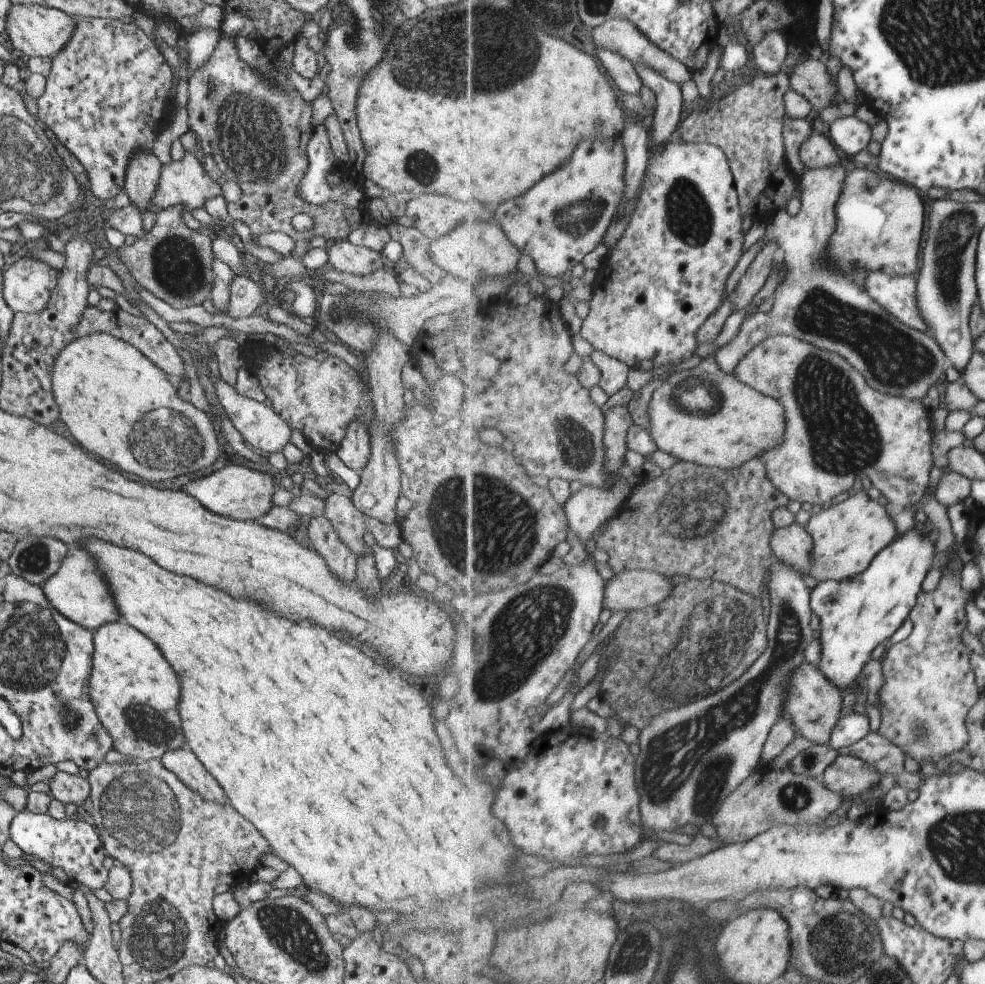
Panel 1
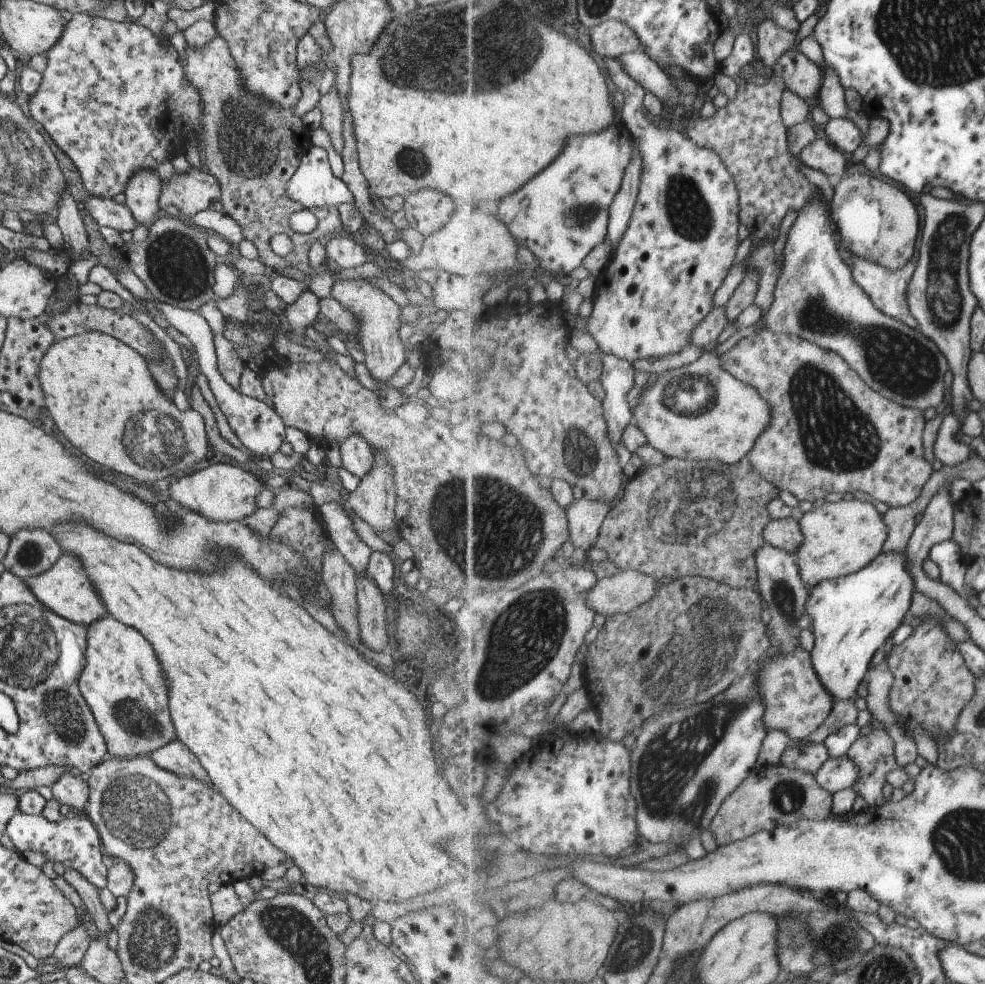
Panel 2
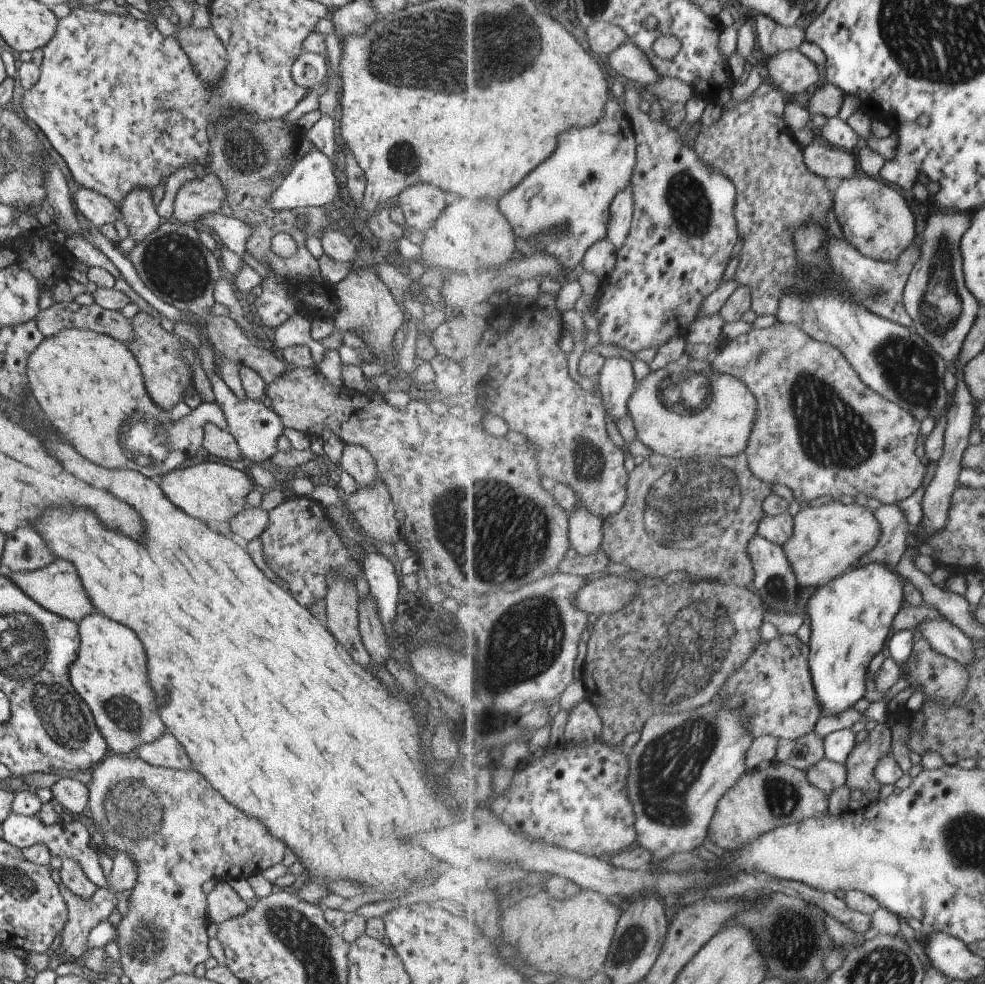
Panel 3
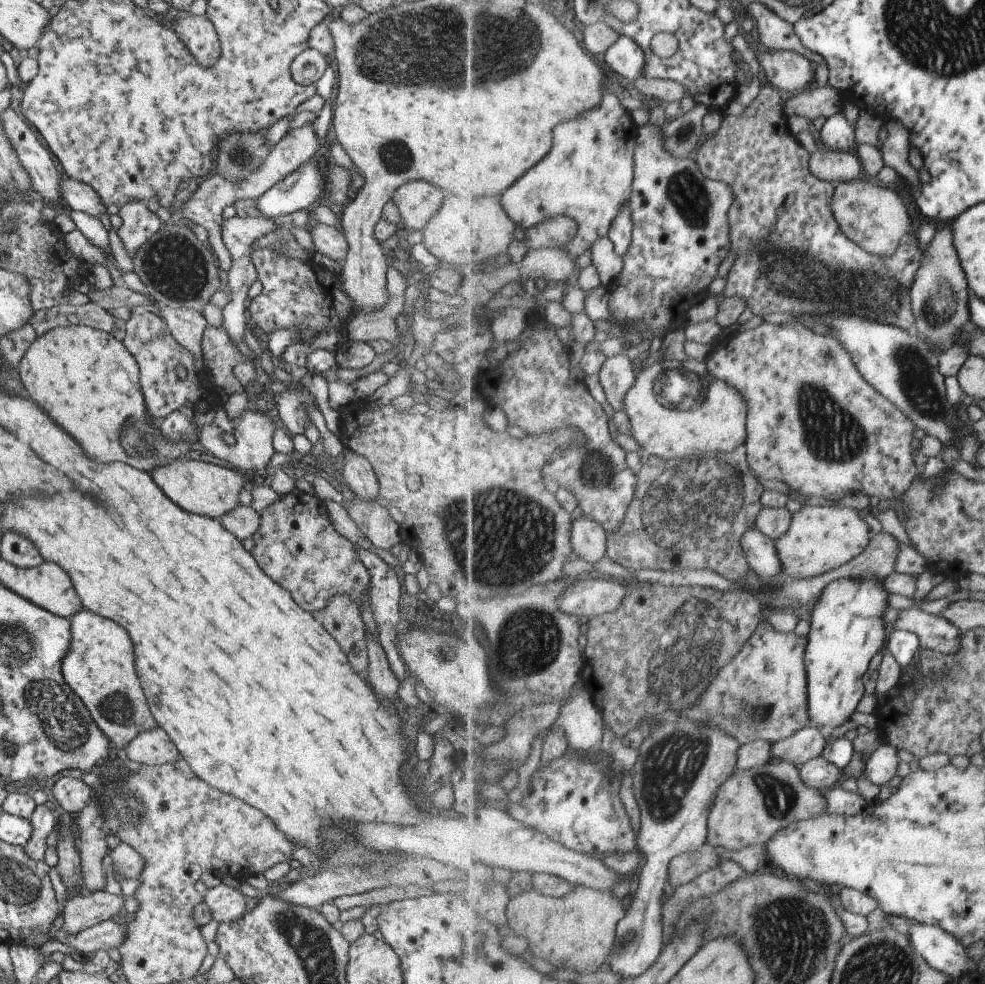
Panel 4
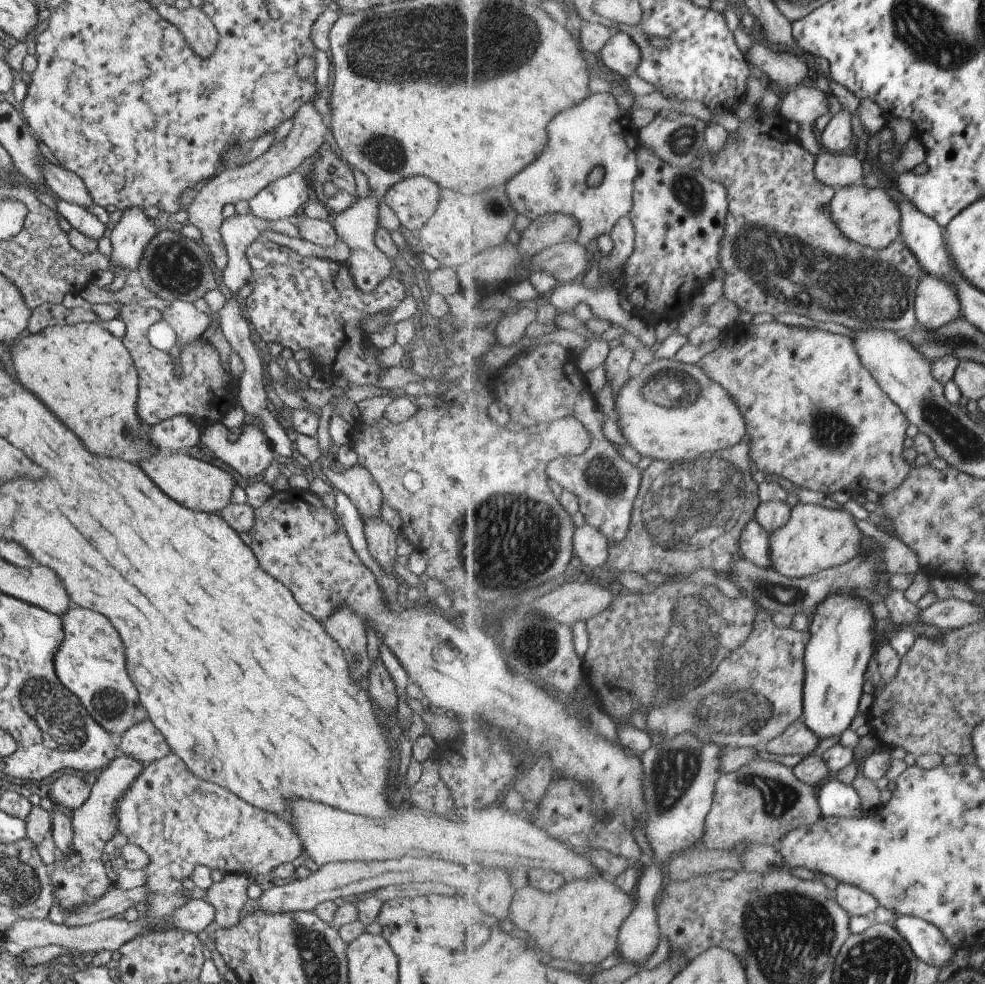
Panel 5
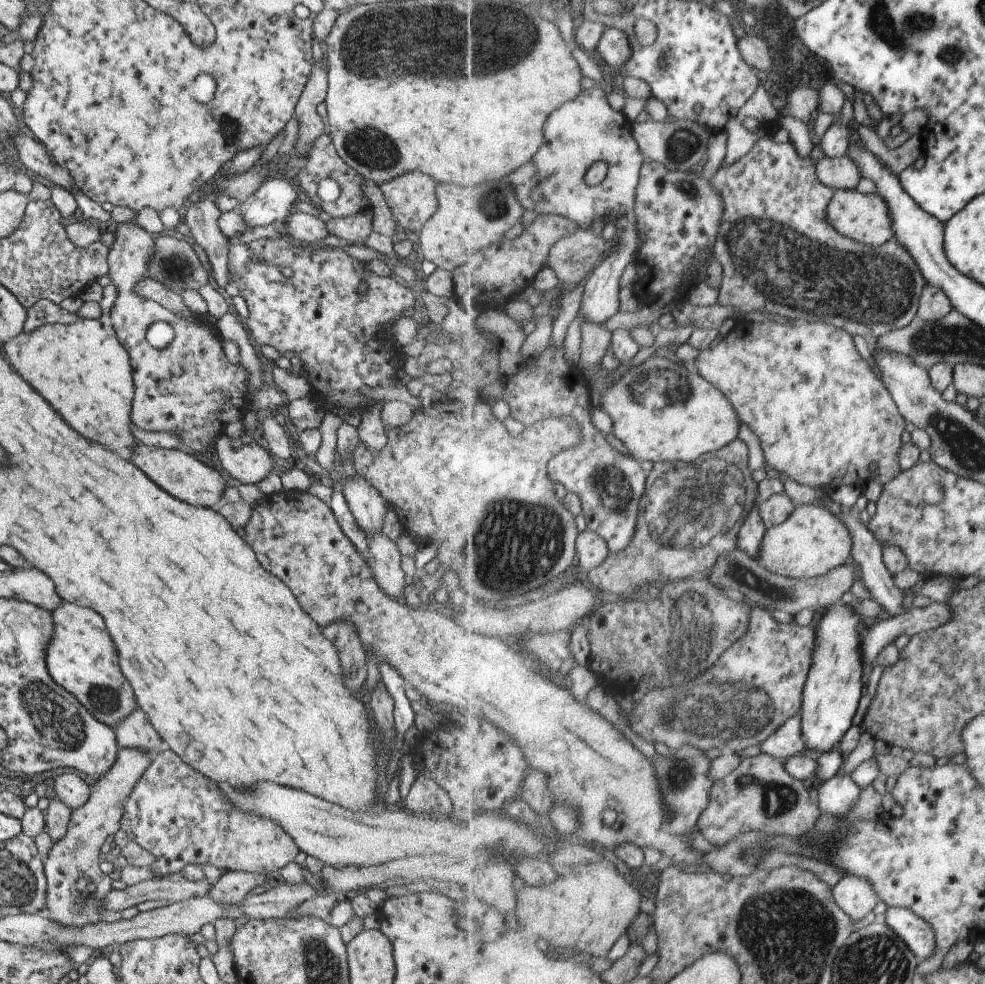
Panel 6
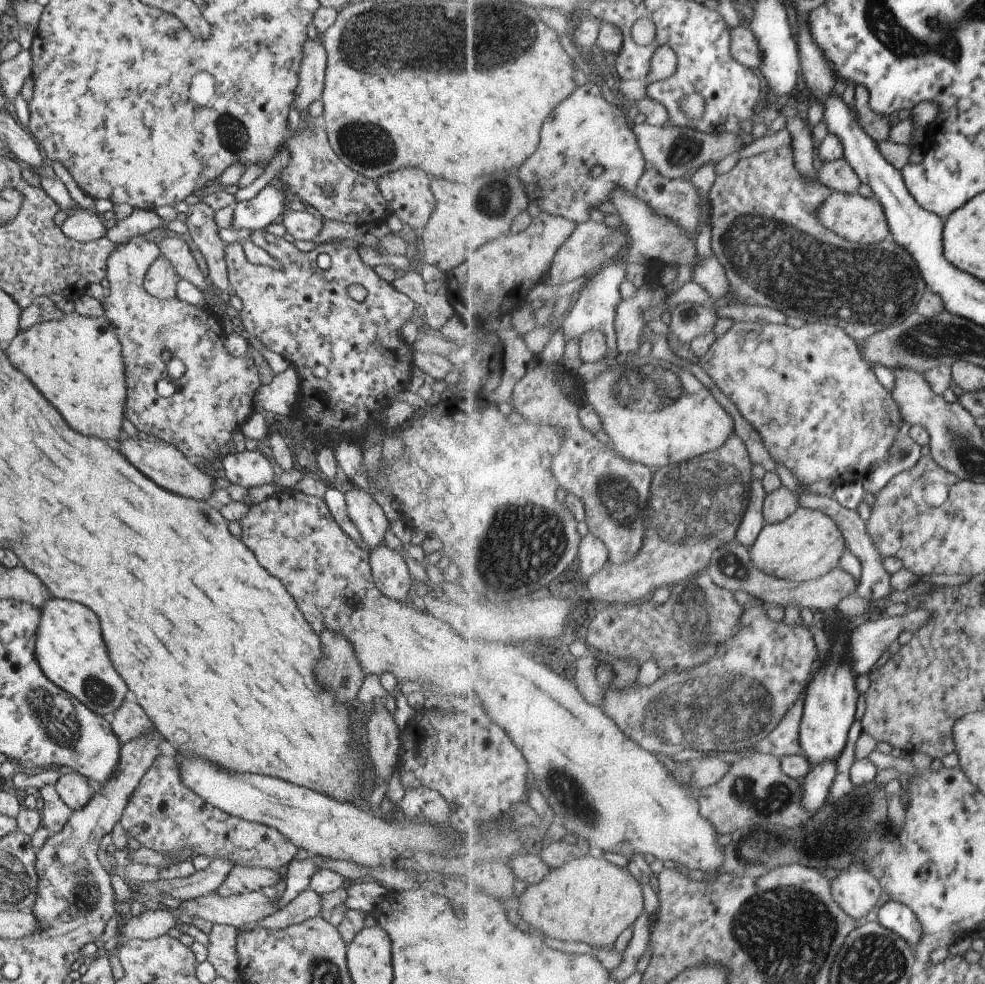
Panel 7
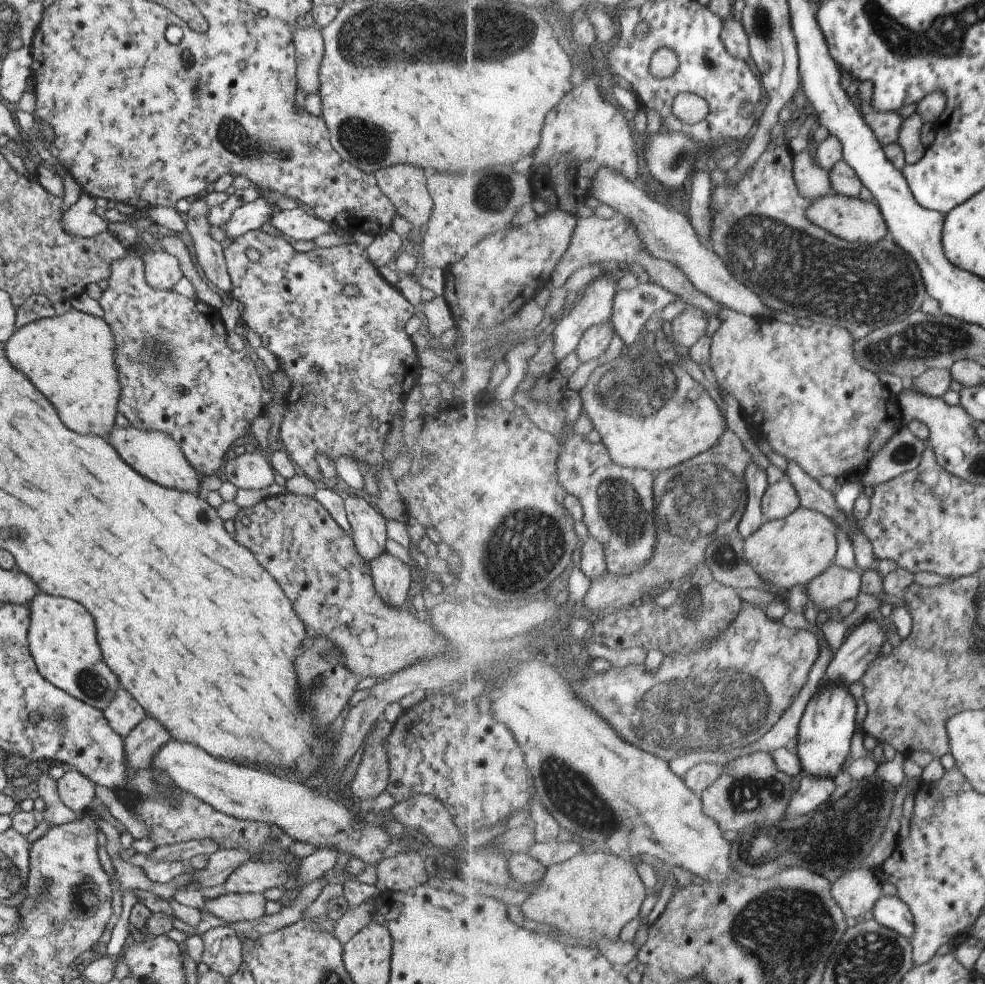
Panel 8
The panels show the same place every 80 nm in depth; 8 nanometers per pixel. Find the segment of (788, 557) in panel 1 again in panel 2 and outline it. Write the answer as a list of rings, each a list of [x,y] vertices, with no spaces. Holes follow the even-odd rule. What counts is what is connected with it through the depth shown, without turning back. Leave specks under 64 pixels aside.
[[[789,517],[783,520],[772,520],[764,530],[764,537],[767,544],[795,556],[804,541],[804,532],[800,527],[800,522]]]

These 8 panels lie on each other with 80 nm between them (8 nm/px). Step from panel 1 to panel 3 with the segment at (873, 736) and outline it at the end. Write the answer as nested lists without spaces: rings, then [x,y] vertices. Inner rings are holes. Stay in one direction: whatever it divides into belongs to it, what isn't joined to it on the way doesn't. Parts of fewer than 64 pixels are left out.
[[[879,723],[869,733],[849,755],[846,784],[851,789],[860,790],[869,802],[875,802],[879,800],[882,786],[875,776],[875,769],[879,761],[892,752],[892,730],[889,724]]]

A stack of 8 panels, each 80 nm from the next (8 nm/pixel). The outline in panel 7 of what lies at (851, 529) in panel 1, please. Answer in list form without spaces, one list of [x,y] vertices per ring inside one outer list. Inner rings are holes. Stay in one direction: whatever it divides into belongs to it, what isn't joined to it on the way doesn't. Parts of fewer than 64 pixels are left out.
[[[800,506],[787,520],[766,524],[750,555],[754,565],[772,577],[807,582],[839,567],[847,550],[847,540],[835,519],[822,510]]]

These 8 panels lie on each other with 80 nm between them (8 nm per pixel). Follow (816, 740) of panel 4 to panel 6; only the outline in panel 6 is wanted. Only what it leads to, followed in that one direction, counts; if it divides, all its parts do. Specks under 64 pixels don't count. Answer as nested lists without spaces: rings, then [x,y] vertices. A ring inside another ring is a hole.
[[[795,715],[777,729],[763,744],[759,745],[760,752],[770,754],[778,759],[791,759],[800,755],[807,748],[802,731],[802,715]]]

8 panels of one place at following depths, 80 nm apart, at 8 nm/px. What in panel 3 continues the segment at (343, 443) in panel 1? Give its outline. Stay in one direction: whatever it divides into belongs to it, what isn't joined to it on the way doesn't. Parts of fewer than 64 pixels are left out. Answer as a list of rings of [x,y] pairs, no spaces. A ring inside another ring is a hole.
[[[349,443],[343,445],[336,471],[345,471],[349,476],[351,476],[351,478],[353,478],[359,487],[372,485],[373,479],[378,476],[372,454],[369,454],[369,451],[365,450],[361,445]]]

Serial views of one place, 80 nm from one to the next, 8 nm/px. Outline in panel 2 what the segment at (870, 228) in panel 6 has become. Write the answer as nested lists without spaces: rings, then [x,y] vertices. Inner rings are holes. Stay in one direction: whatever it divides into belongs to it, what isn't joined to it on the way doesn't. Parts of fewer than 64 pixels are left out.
[[[854,166],[835,187],[830,213],[840,245],[855,257],[898,271],[915,256],[919,210],[909,194],[895,186],[895,182]]]

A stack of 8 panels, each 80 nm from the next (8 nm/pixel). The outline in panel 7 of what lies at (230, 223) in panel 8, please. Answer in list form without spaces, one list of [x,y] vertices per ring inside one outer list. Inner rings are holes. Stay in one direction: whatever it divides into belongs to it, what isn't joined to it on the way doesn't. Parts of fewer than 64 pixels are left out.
[[[267,183],[255,196],[237,202],[233,207],[232,226],[241,230],[258,231],[267,224],[279,221],[287,210],[287,200],[283,189]]]

